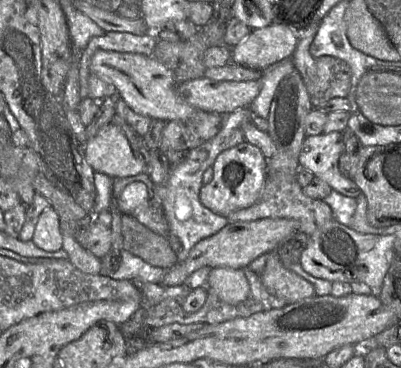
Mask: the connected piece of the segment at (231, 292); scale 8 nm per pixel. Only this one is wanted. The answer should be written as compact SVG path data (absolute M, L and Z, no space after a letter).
M212 268L205 287L229 304L245 301L250 293L250 285L242 269Z

